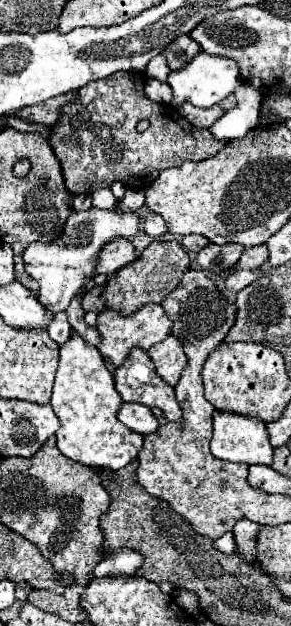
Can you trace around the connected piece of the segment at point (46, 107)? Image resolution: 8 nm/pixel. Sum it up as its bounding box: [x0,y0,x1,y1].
[19,92,77,126]

